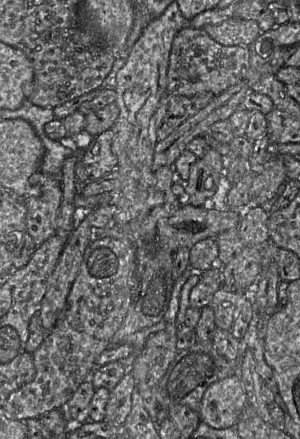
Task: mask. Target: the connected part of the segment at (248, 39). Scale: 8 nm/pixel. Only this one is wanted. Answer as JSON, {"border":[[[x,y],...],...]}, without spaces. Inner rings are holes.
{"border":[[[232,17],[216,25],[206,25],[203,29],[209,36],[224,46],[250,46],[262,33],[259,23]]]}

